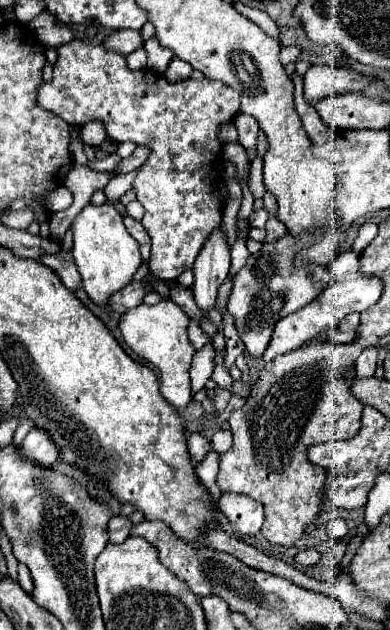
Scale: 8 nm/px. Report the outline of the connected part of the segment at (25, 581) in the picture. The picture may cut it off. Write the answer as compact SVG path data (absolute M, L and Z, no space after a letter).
M20 563L20 567L18 567L18 583L20 583L20 587L22 587L26 593L32 593L32 577L30 577L28 567L22 565L22 563Z

